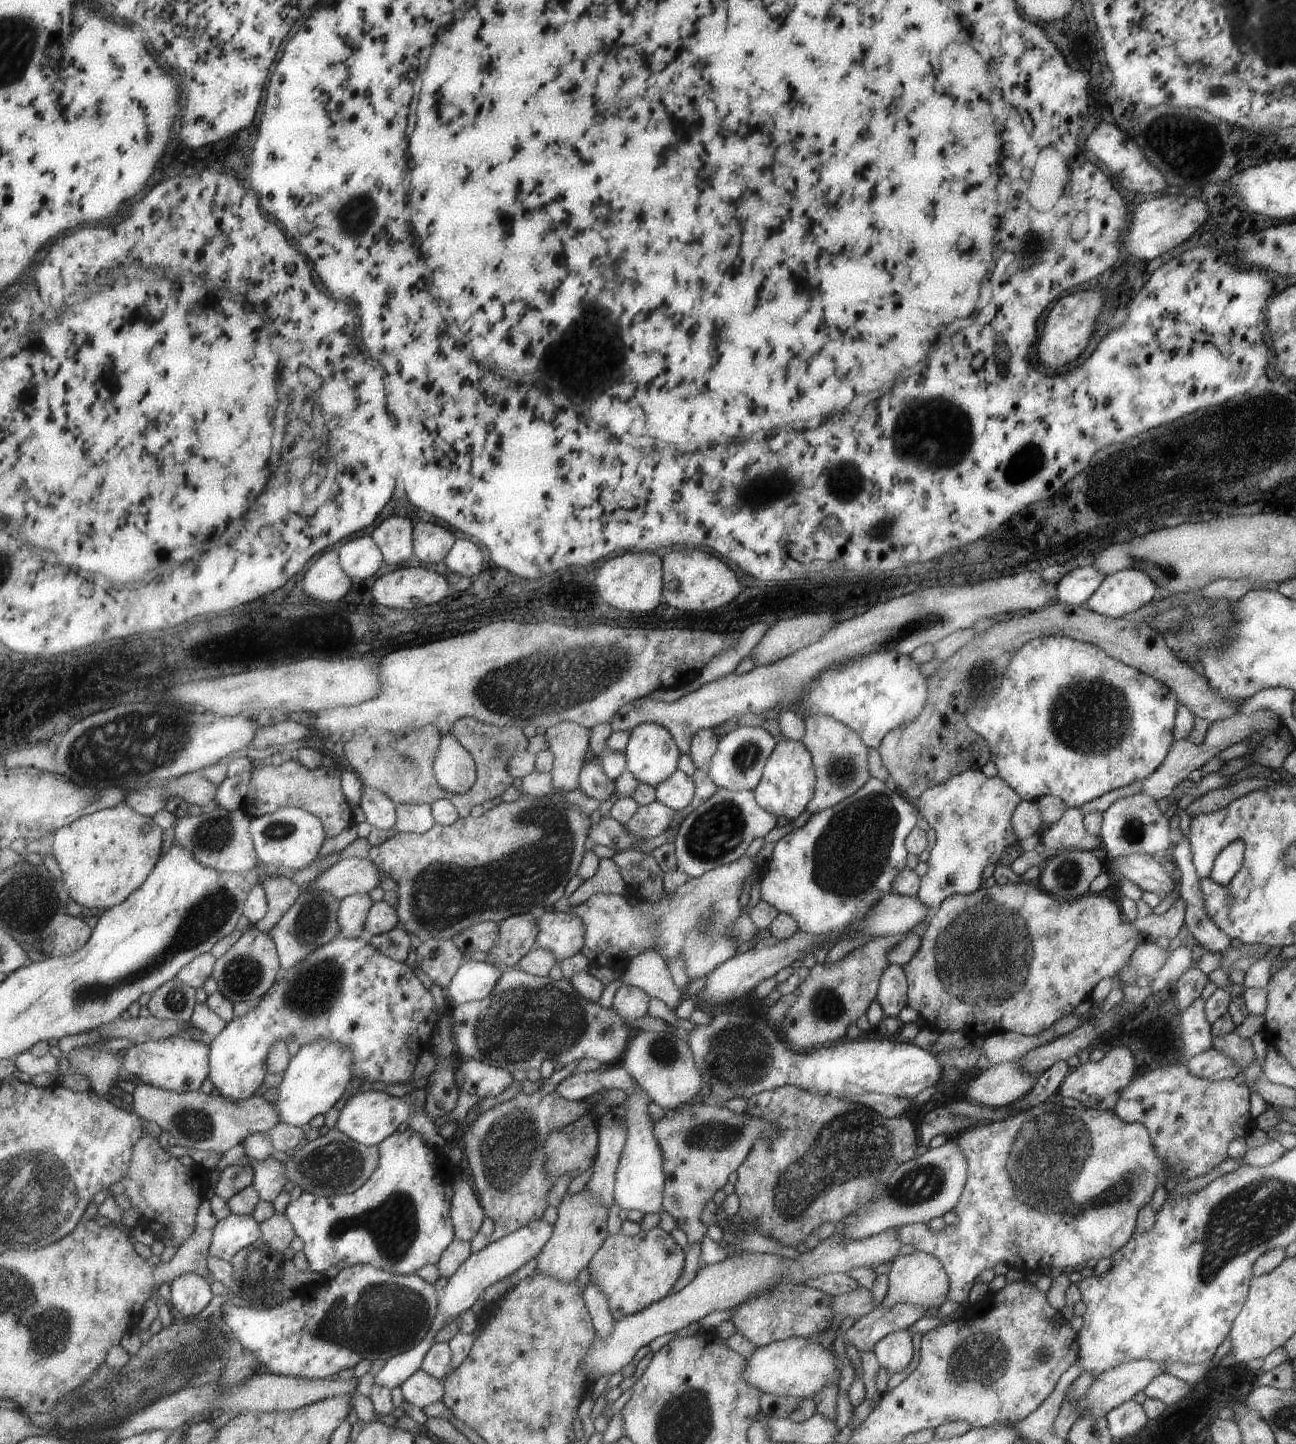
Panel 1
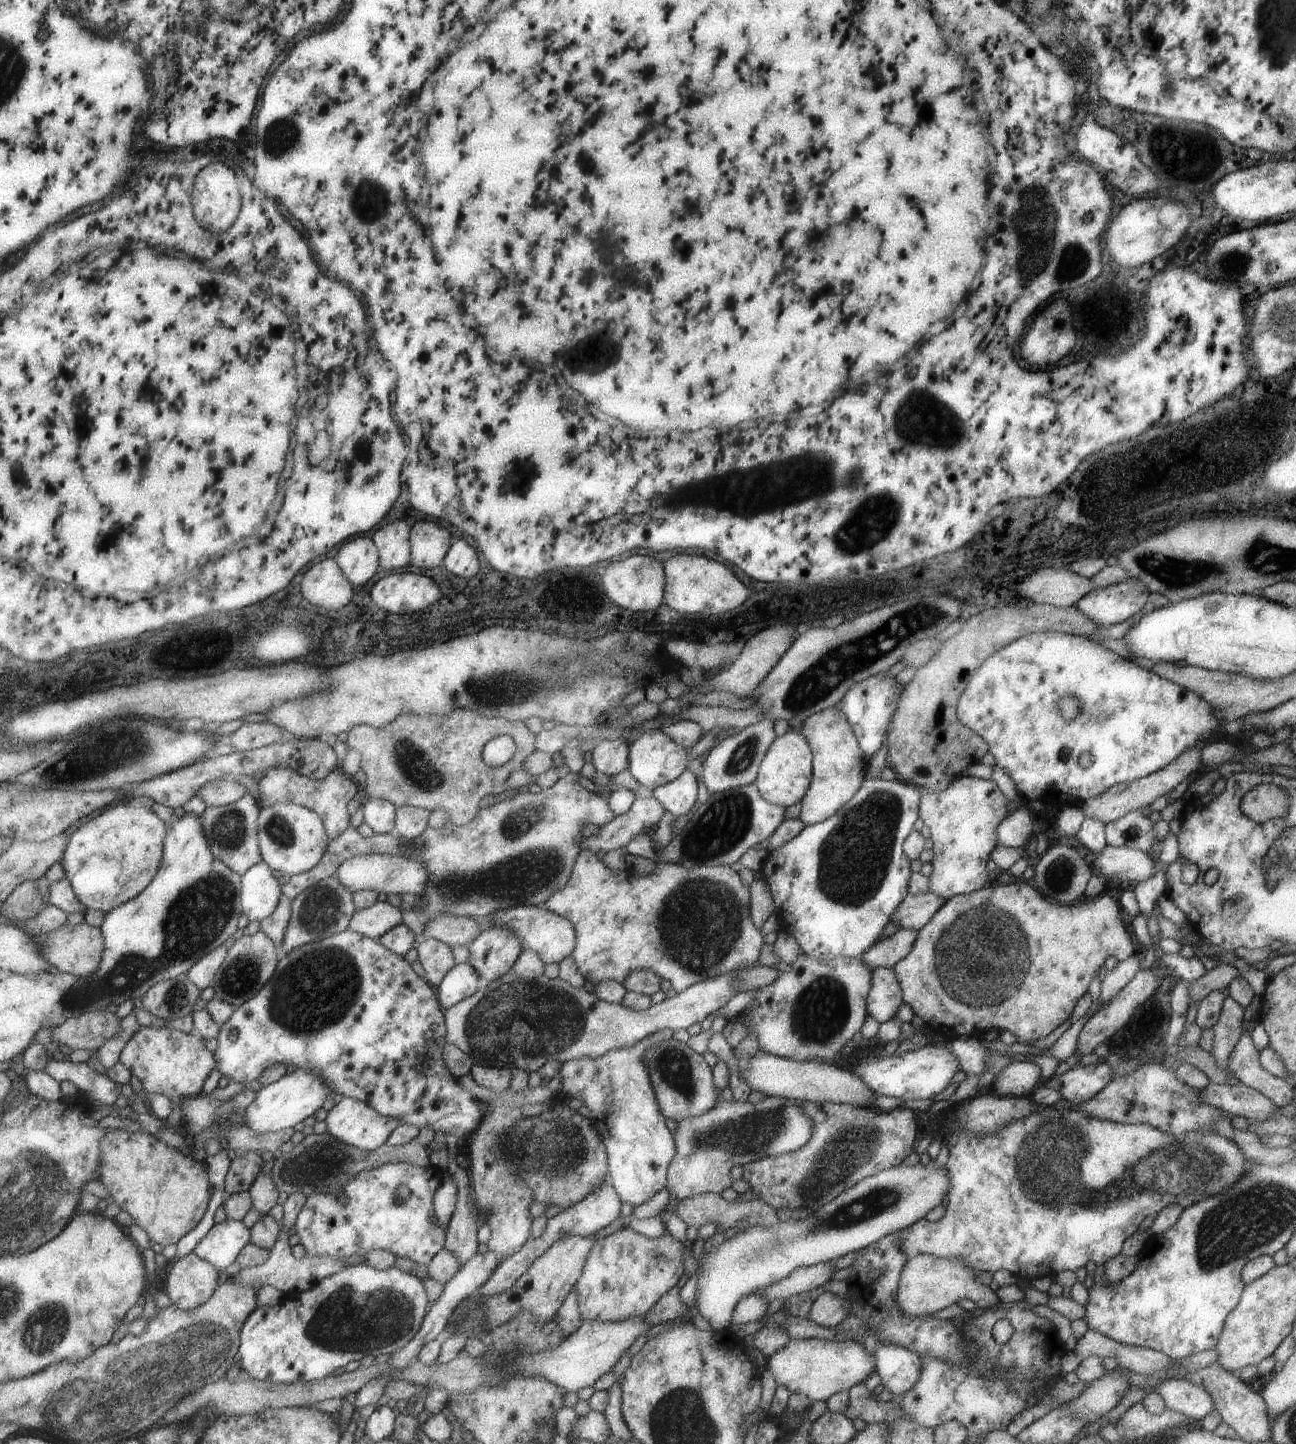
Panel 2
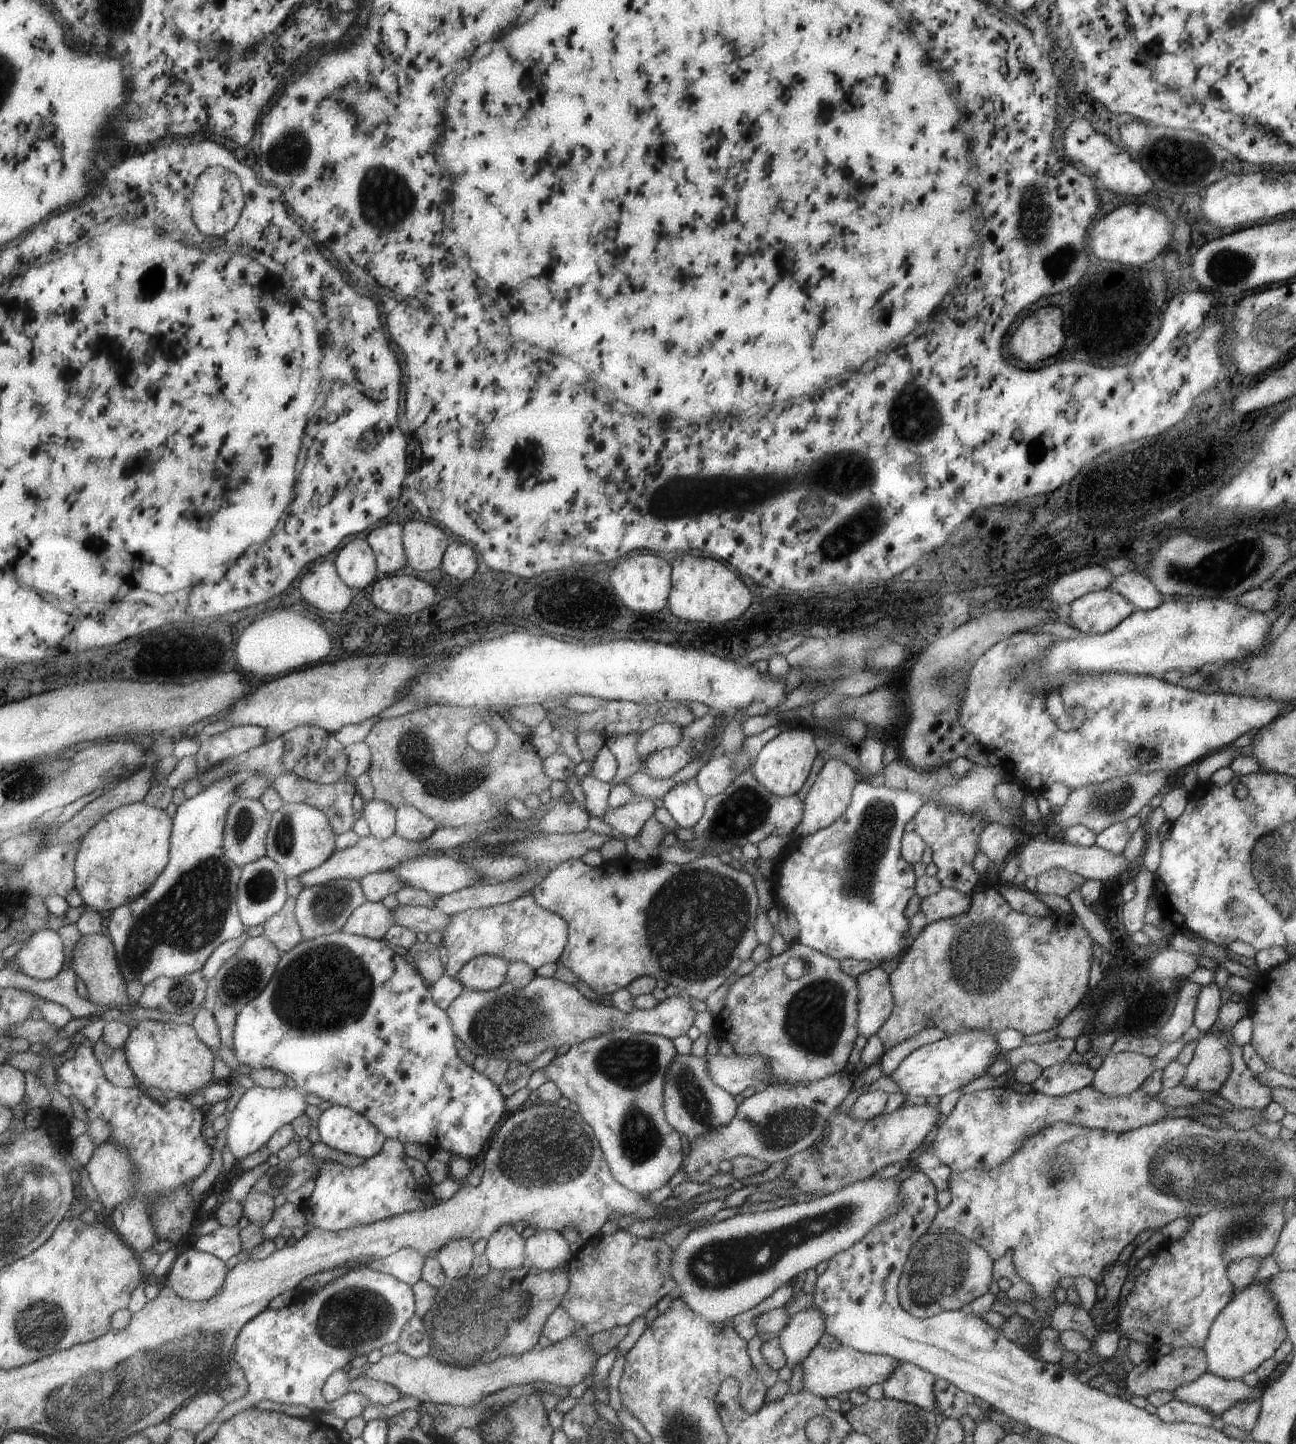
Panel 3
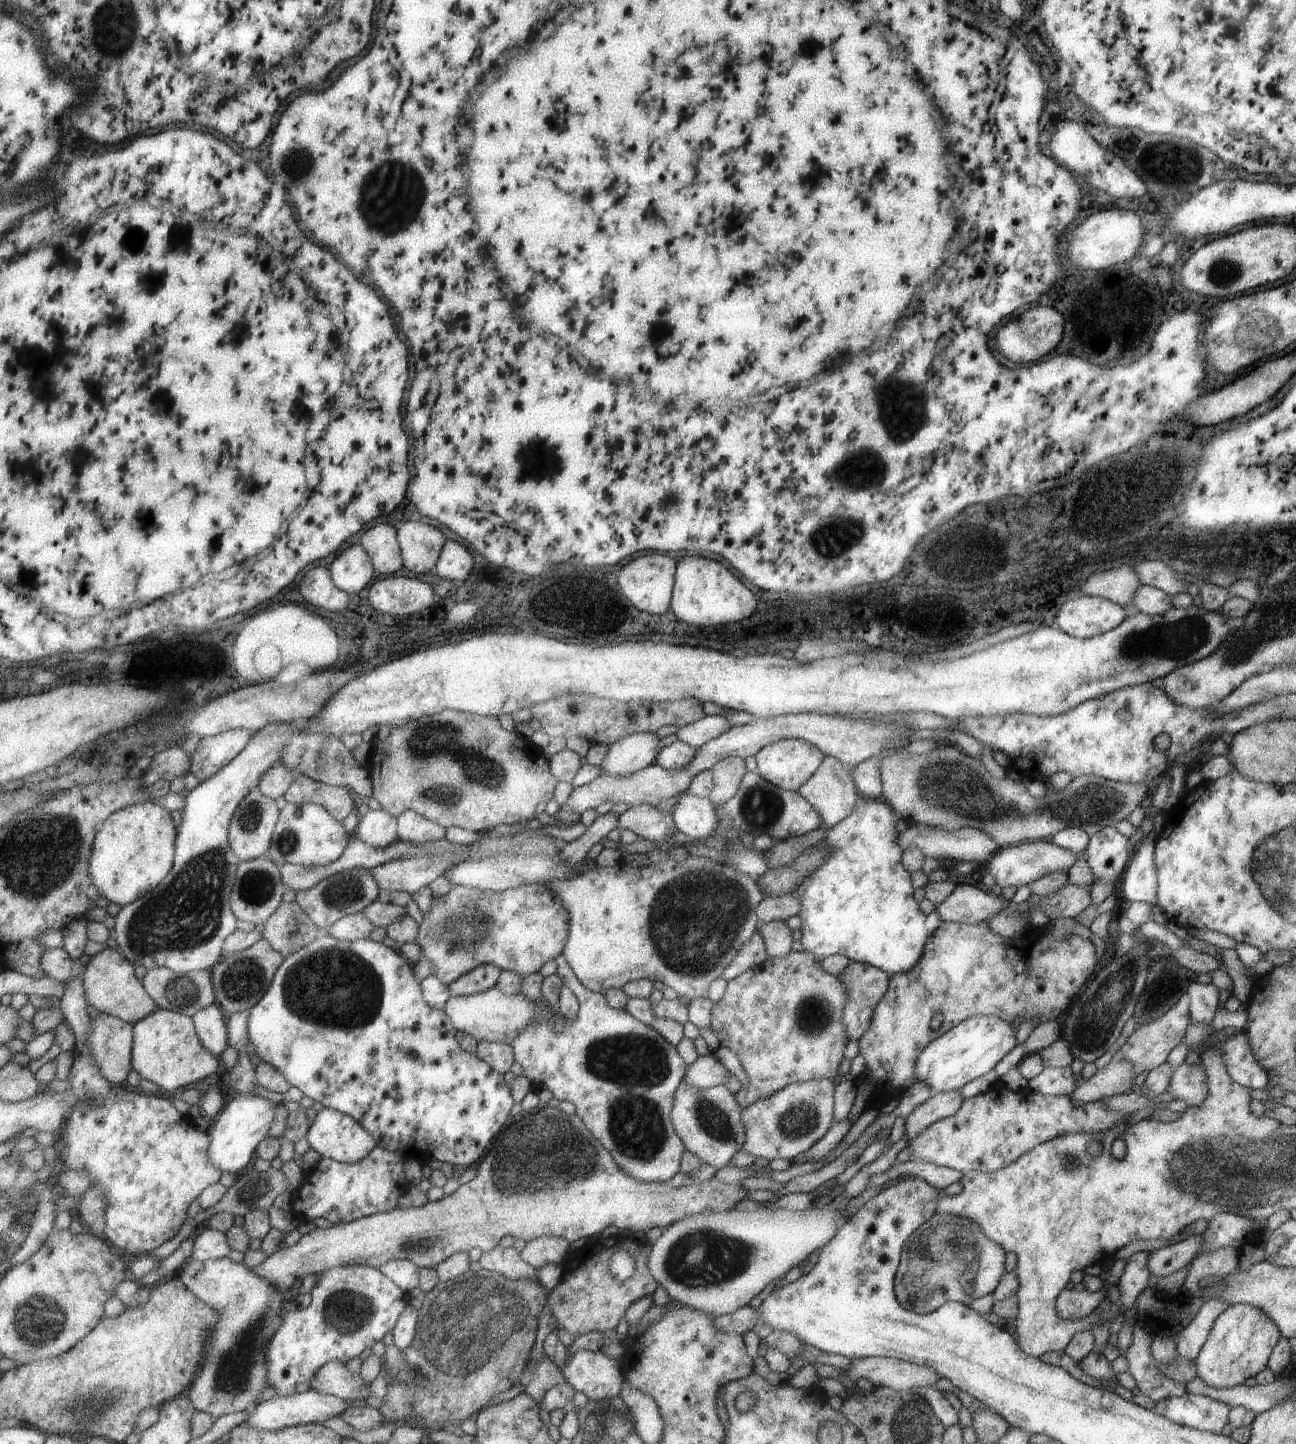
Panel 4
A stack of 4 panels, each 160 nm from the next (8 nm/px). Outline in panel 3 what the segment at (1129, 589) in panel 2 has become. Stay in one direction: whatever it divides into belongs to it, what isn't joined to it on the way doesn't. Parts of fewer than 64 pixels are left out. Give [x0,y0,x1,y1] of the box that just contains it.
[1068,589,1136,635]

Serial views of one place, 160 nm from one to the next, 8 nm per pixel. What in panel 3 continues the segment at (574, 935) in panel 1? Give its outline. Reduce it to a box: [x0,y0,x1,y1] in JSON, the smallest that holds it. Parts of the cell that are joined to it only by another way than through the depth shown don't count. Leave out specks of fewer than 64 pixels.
[438,894,568,978]

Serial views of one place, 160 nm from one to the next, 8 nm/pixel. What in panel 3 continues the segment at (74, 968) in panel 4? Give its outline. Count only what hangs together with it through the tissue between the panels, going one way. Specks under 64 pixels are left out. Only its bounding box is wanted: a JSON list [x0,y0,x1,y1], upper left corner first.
[13,929,65,980]

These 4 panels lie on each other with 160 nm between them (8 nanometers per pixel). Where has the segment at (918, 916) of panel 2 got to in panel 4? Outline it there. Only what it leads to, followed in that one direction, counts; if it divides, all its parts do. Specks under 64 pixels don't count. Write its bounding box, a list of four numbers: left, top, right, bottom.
[936,884,1009,924]

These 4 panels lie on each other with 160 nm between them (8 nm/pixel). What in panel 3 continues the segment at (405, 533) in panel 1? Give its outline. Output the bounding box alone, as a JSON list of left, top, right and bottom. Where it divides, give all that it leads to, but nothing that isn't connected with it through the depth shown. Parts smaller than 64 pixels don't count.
[365,524,406,574]

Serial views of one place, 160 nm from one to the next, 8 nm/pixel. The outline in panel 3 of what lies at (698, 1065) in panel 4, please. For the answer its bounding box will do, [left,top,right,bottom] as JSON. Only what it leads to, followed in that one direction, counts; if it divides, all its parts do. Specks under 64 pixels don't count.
[705,1054,773,1097]

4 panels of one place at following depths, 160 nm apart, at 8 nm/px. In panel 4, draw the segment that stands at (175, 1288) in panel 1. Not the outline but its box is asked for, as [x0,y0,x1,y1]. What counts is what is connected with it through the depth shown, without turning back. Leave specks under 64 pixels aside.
[179,1257,287,1419]

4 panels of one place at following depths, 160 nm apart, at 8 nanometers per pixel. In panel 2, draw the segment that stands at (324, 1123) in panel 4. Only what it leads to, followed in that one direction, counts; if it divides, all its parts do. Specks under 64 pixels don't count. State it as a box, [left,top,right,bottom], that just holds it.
[325,1097,403,1151]

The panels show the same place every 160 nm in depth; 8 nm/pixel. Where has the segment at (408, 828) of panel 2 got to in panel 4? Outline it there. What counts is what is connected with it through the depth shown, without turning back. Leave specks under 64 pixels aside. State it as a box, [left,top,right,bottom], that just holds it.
[396,809,446,845]

